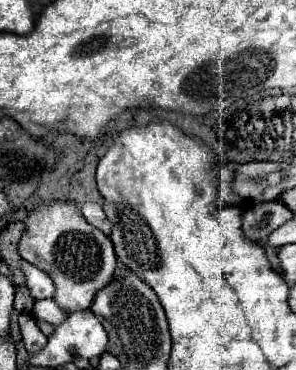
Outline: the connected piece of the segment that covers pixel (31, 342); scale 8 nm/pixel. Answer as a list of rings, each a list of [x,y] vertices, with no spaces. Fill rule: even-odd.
[[[22,313],[18,323],[20,323],[20,333],[22,333],[22,339],[24,339],[24,345],[26,345],[28,353],[40,351],[46,345],[46,335],[38,329],[38,325],[32,319],[32,315]]]

